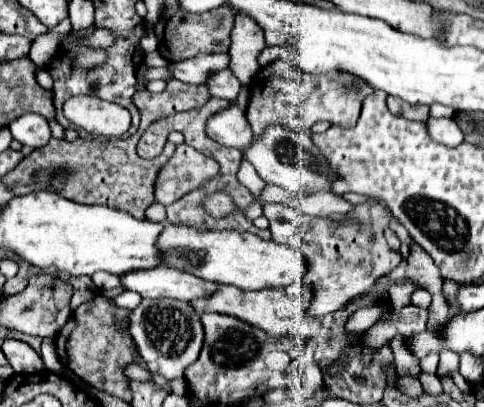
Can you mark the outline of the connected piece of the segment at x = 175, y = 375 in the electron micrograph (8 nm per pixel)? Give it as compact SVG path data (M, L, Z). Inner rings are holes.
M142 299L130 315L128 331L140 351L140 357L146 361L148 371L166 379L182 379L184 369L200 355L204 341L200 317L190 303L178 299Z

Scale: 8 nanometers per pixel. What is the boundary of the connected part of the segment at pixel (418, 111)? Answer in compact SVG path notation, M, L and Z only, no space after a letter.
M402 103L400 115L406 119L414 119L414 121L426 121L428 119L428 107L426 105L408 105Z

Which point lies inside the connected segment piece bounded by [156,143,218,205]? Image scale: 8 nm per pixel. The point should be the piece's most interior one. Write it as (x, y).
(188, 169)

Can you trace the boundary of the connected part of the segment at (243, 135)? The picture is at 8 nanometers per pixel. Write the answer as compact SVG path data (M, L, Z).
M232 103L222 113L216 113L216 117L208 119L206 133L220 145L234 147L234 149L248 149L248 143L254 141L252 129L248 129L248 121L244 117L244 111Z

